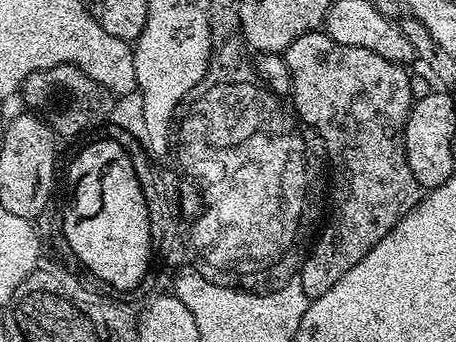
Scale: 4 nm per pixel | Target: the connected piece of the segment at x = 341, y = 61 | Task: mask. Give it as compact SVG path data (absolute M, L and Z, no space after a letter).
M325 31L309 32L300 38L296 38L296 42L292 42L286 47L284 55L288 64L288 74L292 74L289 99L291 101L294 100L294 104L292 103L293 111L297 113L297 117L301 120L302 124L307 129L313 130L319 139L322 140L322 145L325 148L325 159L334 167L334 197L328 200L328 208L330 211L328 223L330 222L330 225L327 226L326 224L317 233L316 239L313 241L309 252L306 253L302 267L298 269L296 275L300 286L304 290L307 301L311 301L320 298L320 294L332 290L332 286L336 286L336 282L340 282L340 278L344 278L344 274L348 274L348 270L352 270L352 266L356 266L356 262L360 262L360 258L367 256L376 246L376 242L380 242L380 238L384 238L389 234L396 226L396 222L400 222L400 218L407 216L418 205L419 200L422 199L424 189L422 185L416 182L416 178L408 166L406 143L404 142L406 119L415 100L410 89L411 73L406 73L401 68L401 63L398 60L380 58L380 54L372 54L372 50L364 50L356 46L344 46L340 42L333 40L330 36L327 36Z

